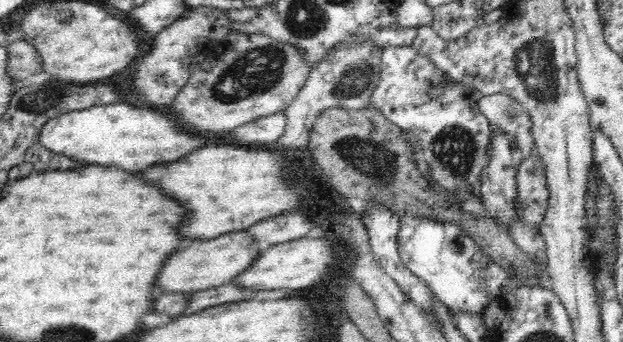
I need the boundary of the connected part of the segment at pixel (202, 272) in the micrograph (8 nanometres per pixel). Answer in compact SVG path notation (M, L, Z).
M246 231L223 234L215 239L192 240L188 248L174 252L162 266L156 280L161 293L192 293L194 291L218 288L232 282L260 254L259 244Z

